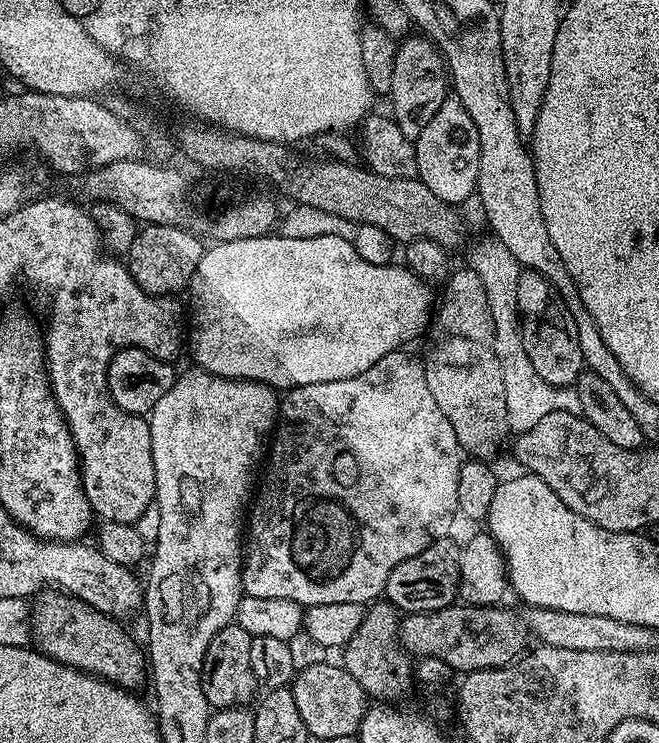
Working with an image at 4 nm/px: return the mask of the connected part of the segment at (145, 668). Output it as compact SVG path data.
M59 590L41 591L30 604L30 640L35 651L54 658L66 666L77 668L79 672L88 672L99 680L108 680L120 688L140 690L143 684L145 687L150 676L150 665L146 659L146 652L141 645L139 648L135 638L118 624L121 623L105 616L103 612L94 610L86 602L77 600L75 596L69 596Z

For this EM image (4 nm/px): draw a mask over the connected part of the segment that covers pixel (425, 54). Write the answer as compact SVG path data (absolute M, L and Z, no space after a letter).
M412 34L399 41L394 58L394 86L390 93L392 110L390 116L395 120L404 138L415 141L422 133L430 118L438 111L445 98L450 95L449 71L445 60L432 40L420 34Z

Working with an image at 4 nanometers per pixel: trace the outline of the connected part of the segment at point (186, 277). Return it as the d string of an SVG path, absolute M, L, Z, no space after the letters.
M146 224L137 231L134 242L130 242L126 253L126 263L134 282L142 286L142 290L151 296L175 297L189 287L192 283L194 270L198 270L198 262L202 262L206 251L206 244L203 244L192 232L187 232L187 227L174 224Z

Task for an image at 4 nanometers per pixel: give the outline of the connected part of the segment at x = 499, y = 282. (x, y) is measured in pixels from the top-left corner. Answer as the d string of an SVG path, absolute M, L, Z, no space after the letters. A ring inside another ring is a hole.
M488 238L485 244L476 244L469 254L471 271L482 278L482 287L486 290L486 302L490 302L490 318L494 322L494 350L498 354L498 362L502 366L502 382L506 382L506 414L508 426L513 433L529 432L546 414L555 412L579 413L580 403L575 387L555 388L550 382L542 382L538 378L538 370L534 370L534 362L530 362L530 354L526 354L526 346L522 342L522 326L518 306L518 282L522 267L510 254L502 242Z

